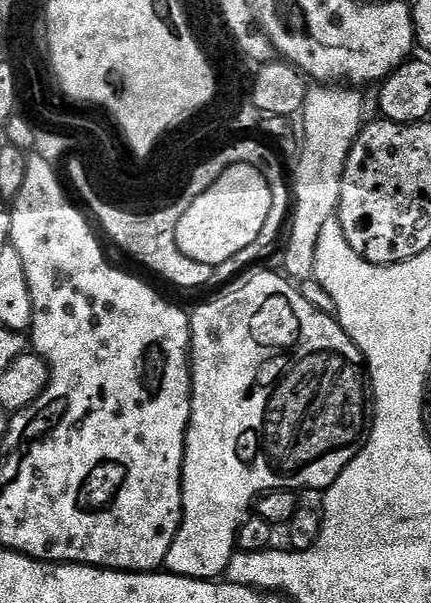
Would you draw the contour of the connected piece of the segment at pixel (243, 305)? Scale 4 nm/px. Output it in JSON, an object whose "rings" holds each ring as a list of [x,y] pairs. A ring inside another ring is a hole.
{"rings":[[[258,270],[247,282],[240,283],[235,290],[224,291],[219,298],[214,298],[211,302],[206,302],[203,306],[196,307],[190,314],[190,427],[186,429],[186,451],[184,452],[184,460],[182,461],[182,523],[176,532],[176,540],[172,540],[172,548],[168,548],[165,564],[165,569],[171,574],[179,574],[185,578],[221,579],[225,575],[231,556],[236,553],[240,528],[245,524],[247,518],[250,517],[258,499],[262,495],[269,494],[271,490],[293,490],[295,492],[303,492],[302,490],[325,492],[329,490],[330,485],[340,476],[340,472],[344,472],[344,468],[348,468],[350,461],[361,452],[362,445],[366,442],[370,433],[372,425],[372,398],[368,393],[368,371],[362,353],[358,351],[356,344],[344,332],[344,328],[339,324],[337,317],[325,314],[317,305],[314,307],[309,302],[311,299],[289,277],[283,276],[281,273],[278,274],[273,274],[270,270]]]}

